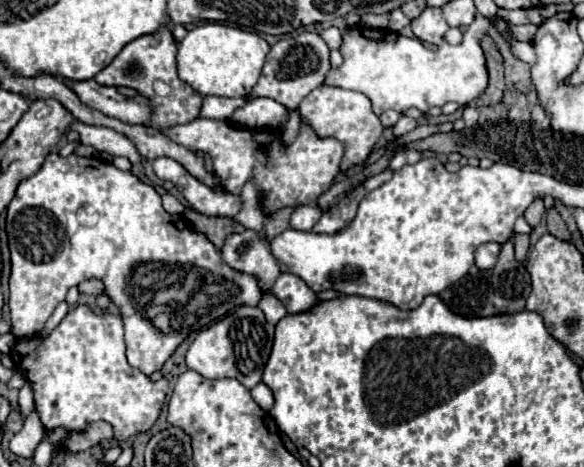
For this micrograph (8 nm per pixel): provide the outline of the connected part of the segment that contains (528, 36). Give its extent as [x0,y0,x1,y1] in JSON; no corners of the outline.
[509,23,537,41]

